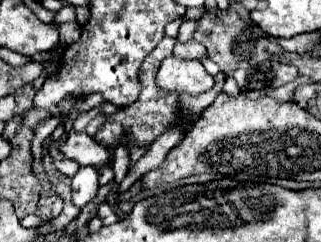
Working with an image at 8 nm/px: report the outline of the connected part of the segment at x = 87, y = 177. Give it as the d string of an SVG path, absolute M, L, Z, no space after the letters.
M79 167L73 175L73 203L77 207L85 207L89 201L97 197L97 173L95 167Z

